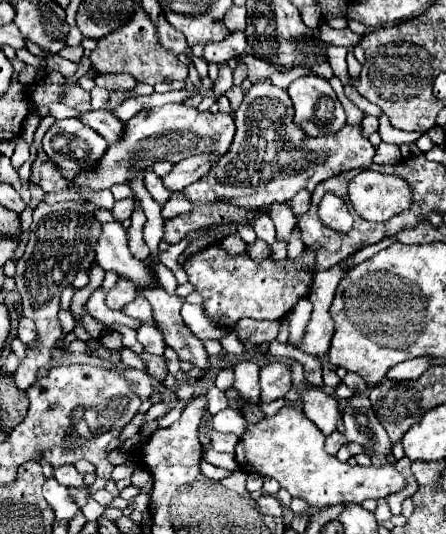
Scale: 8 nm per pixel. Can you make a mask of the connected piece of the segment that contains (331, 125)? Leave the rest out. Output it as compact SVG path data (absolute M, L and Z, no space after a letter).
M301 76L287 88L293 106L295 122L309 136L325 136L337 132L345 124L345 112L331 84L319 76Z

